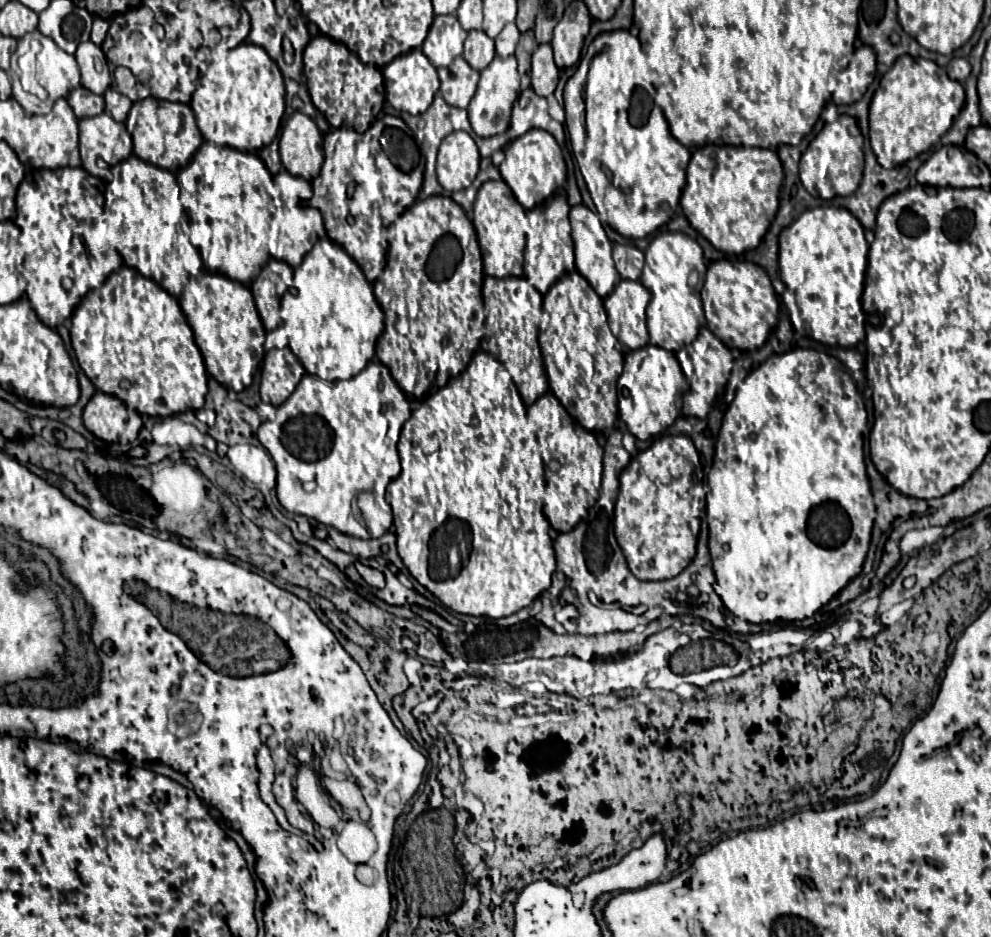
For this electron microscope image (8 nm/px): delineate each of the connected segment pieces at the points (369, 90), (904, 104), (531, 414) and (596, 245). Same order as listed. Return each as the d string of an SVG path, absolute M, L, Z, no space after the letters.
M316 36L304 50L304 74L308 78L308 90L314 106L326 116L334 126L350 126L356 132L366 132L368 126L376 120L384 106L384 78L382 72L374 66L362 64L350 50L330 40L328 36Z
M900 56L894 62L894 66L882 76L880 86L874 92L874 98L869 105L869 141L880 166L894 168L896 164L902 164L926 152L942 138L942 134L948 132L954 118L960 114L962 106L964 106L964 86L960 82L950 80L944 68L940 68L932 60Z
M546 392L544 396L538 398L528 410L526 410L526 418L528 422L534 426L536 430L536 438L538 438L538 450L540 456L544 460L544 514L550 520L550 537L554 540L561 533L572 530L582 518L586 518L588 514L588 506L598 498L598 490L600 490L600 478L603 472L603 447L601 447L593 432L582 428L576 420L572 420L572 416L564 410L564 406L558 402L558 398L554 398L552 392Z
M580 204L570 210L570 224L572 224L572 240L574 240L574 252L576 252L576 270L590 282L590 286L594 286L600 298L606 298L610 290L614 290L614 286L618 284L620 274L614 268L612 244L602 228L602 222L598 214L594 214L584 204Z

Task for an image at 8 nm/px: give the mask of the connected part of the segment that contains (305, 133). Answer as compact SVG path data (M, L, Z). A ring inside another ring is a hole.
M294 112L280 132L280 160L284 168L308 182L314 180L322 168L322 134L312 118Z

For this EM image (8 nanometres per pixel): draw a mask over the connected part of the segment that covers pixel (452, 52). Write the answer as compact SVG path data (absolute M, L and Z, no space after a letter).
M454 14L434 16L428 36L422 44L422 52L436 68L450 66L450 62L462 54L464 40L466 40L466 32L462 30Z

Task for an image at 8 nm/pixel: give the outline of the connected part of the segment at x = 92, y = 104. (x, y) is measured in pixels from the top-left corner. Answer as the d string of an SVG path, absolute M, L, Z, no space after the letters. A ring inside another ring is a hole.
M76 88L68 96L68 104L72 106L76 118L88 118L88 116L98 116L104 112L104 98L98 94L92 94L86 88Z

